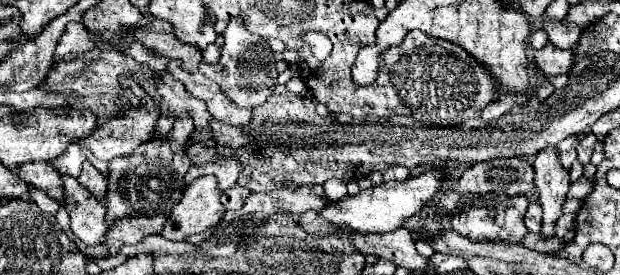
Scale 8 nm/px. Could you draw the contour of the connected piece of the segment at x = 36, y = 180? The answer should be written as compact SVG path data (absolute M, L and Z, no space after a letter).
M33 161L23 163L17 169L19 177L33 187L41 187L49 197L63 203L65 201L65 187L61 187L61 173L53 167L51 161Z

